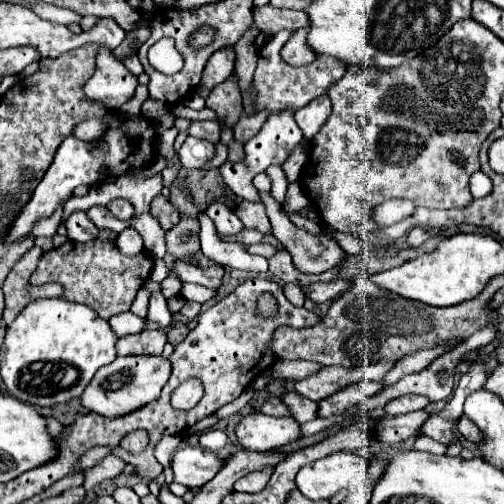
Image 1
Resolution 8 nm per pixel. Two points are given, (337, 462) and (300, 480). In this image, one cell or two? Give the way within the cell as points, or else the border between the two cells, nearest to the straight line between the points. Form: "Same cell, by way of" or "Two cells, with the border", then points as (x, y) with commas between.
Same cell, by way of (324, 477)

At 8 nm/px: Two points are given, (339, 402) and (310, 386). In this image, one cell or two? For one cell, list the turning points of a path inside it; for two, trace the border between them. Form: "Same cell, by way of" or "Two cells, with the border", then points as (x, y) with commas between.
Two cells, with the border (318, 402), (359, 381), (382, 381)

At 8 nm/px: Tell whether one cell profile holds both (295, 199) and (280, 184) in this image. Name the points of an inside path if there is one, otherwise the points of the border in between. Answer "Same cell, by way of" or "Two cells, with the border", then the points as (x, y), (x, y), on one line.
Two cells, with the border (283, 206), (289, 183)

